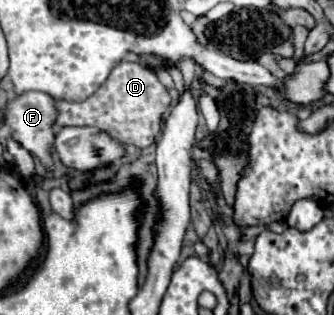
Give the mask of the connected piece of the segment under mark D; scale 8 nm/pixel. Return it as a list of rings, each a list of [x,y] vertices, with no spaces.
[[[121,61],[111,71],[109,79],[85,101],[69,103],[69,101],[55,101],[57,107],[57,127],[75,125],[75,127],[97,127],[111,135],[113,139],[135,145],[135,147],[149,147],[157,141],[161,133],[161,119],[163,113],[169,111],[169,93],[157,79],[155,71],[141,63],[127,63]]]

